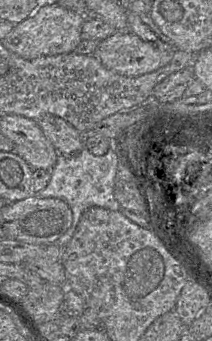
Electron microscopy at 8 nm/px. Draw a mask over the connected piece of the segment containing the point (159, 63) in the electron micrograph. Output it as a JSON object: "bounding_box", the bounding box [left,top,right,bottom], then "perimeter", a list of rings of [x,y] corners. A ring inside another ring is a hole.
{"bounding_box":[93,31,177,77],"perimeter":[[[116,31],[100,41],[93,55],[107,69],[128,77],[138,77],[166,66],[177,49],[144,41],[130,32]]]}

